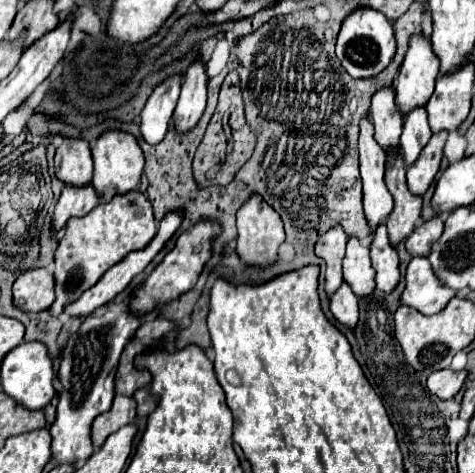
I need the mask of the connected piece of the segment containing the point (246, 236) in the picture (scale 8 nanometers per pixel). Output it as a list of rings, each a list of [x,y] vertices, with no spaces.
[[[255,193],[237,211],[237,253],[245,263],[267,265],[277,259],[277,249],[285,241],[283,223],[277,211]]]

